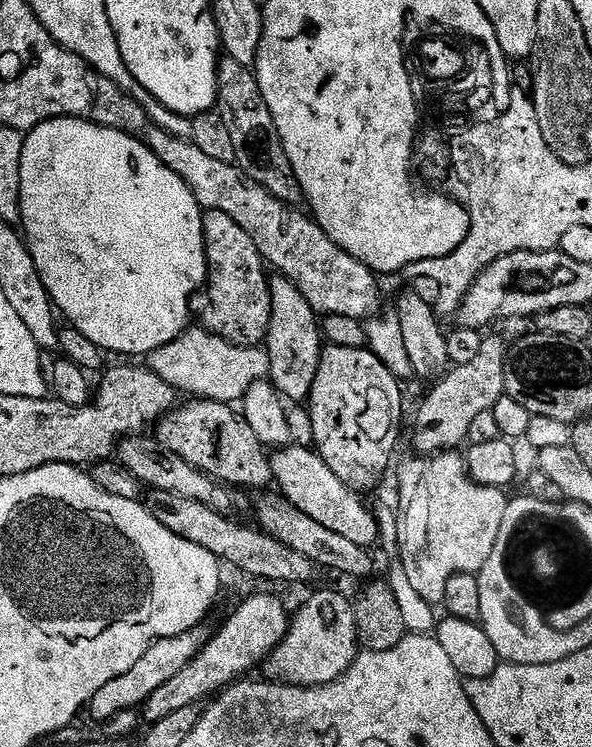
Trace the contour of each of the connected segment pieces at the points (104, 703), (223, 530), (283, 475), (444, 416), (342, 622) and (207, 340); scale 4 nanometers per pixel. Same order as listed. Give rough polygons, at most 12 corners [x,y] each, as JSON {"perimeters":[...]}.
{"perimeters":[[[204,626],[156,640],[86,705],[107,722],[139,709],[207,646]],[[149,491],[176,537],[256,580],[308,584],[317,564],[202,502]],[[277,448],[279,495],[366,549],[376,514],[312,448]],[[484,336],[416,412],[420,454],[459,449],[504,391],[509,345]],[[316,592],[263,679],[321,688],[360,651],[353,601]],[[203,326],[148,353],[177,393],[230,405],[268,380],[263,347]]]}

